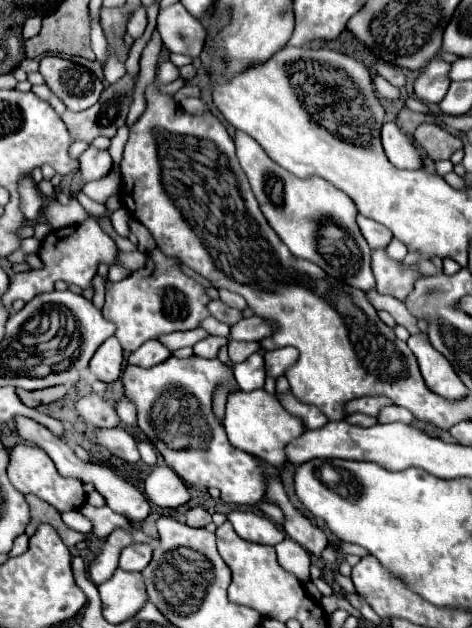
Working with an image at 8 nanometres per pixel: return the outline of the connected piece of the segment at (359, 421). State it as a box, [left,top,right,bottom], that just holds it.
[347,414,377,428]

